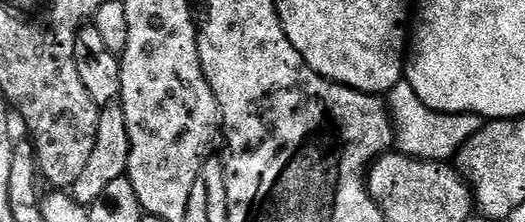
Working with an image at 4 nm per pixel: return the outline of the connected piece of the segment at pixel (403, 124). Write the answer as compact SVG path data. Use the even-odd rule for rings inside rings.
M399 83L389 90L388 105L392 110L392 120L396 130L396 145L410 158L432 162L449 162L450 156L457 154L466 141L476 131L476 124L469 112L444 113L431 109L422 101L422 96L413 84Z

